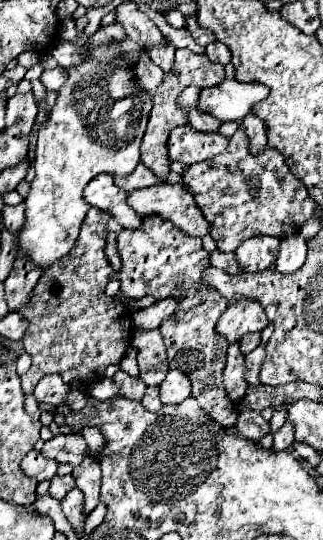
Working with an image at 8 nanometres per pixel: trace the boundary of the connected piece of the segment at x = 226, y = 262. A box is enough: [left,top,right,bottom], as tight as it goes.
[209,250,241,276]

